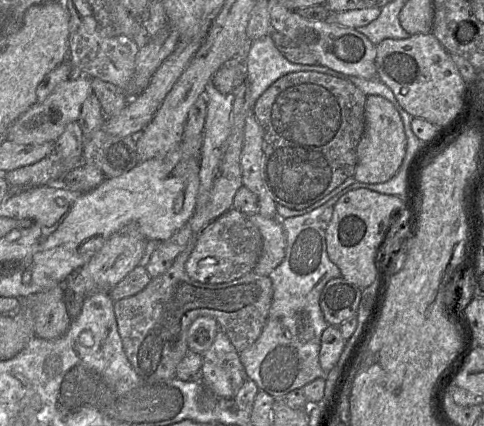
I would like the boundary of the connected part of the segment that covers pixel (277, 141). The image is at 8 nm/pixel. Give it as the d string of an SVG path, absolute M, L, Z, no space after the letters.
M296 71L285 74L272 83L257 99L252 112L263 130L263 159L262 178L271 197L277 204L291 209L299 209L298 212L308 213L330 198L326 198L333 189L342 184L348 177L355 173L357 164L357 147L365 130L365 104L367 96L352 82L335 76L316 71Z

